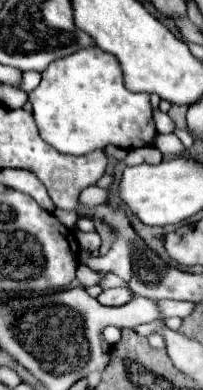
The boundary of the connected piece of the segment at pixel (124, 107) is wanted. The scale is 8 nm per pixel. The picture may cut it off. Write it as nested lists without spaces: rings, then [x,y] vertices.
[[[98,46],[54,60],[42,72],[42,82],[28,94],[28,100],[34,106],[34,120],[42,138],[62,154],[82,156],[108,144],[126,150],[154,146],[156,126],[150,96],[130,92],[122,82],[118,60]]]

